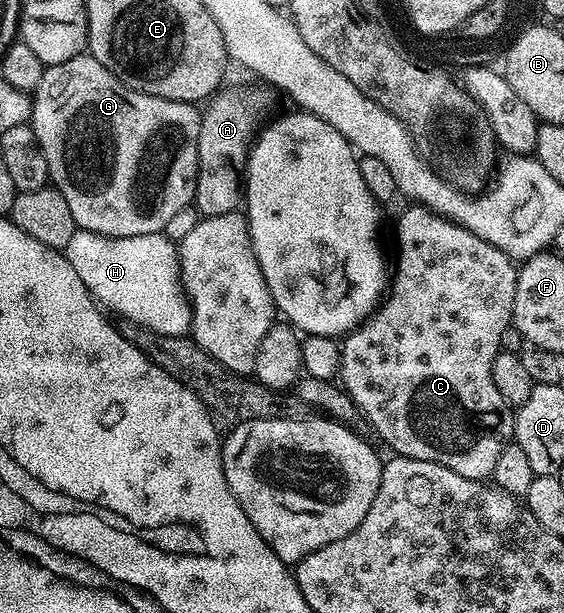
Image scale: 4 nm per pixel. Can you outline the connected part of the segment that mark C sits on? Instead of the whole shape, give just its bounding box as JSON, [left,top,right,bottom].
[338,204,518,480]

